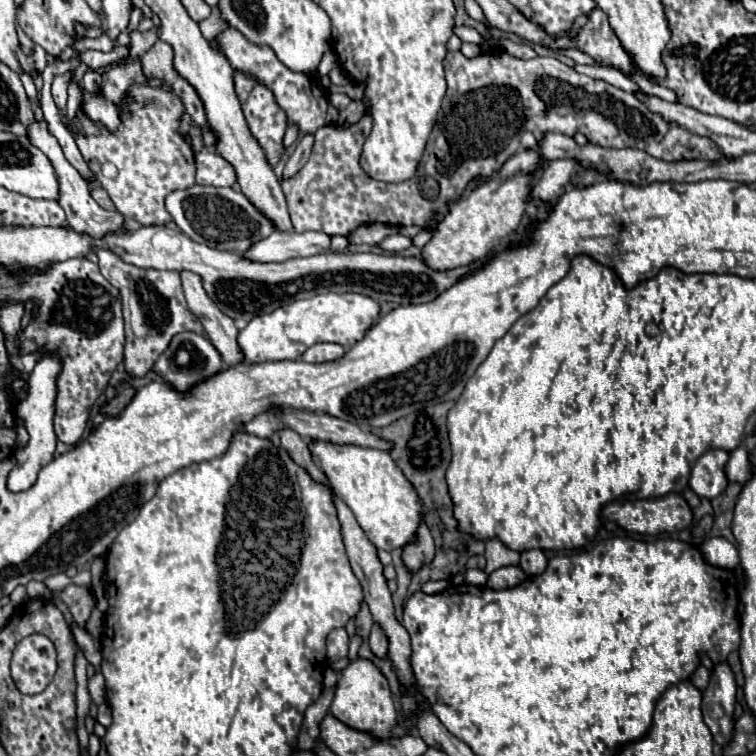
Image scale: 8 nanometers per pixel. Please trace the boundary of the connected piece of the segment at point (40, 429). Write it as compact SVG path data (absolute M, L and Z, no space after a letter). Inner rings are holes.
M46 352L40 356L40 360L36 362L32 374L30 374L30 380L28 380L28 388L26 388L26 398L20 400L14 408L16 416L24 422L28 434L30 434L30 440L28 440L28 446L20 450L20 460L18 460L18 466L10 472L8 476L8 490L10 492L22 492L26 488L30 488L38 476L38 472L54 458L54 450L56 450L56 434L54 434L54 426L52 426L52 420L54 420L54 402L56 402L56 394L58 394L58 388L56 388L56 380L62 372L62 360L56 352Z

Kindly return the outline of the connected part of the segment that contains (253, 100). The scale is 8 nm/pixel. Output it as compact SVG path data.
M240 70L234 72L234 90L238 94L238 100L240 100L240 106L242 106L242 112L244 112L244 118L248 122L248 128L250 128L252 136L258 140L260 148L264 150L268 164L274 168L280 162L280 158L284 156L282 138L284 138L286 128L288 128L286 112L276 104L272 90L268 86L264 86L260 80L256 80L254 76L246 74L246 72L240 72Z

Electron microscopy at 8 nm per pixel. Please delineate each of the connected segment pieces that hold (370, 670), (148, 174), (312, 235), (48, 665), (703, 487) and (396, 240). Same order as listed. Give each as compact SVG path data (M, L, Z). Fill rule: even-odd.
M364 658L350 662L342 670L340 680L338 680L338 690L336 690L332 706L330 706L330 714L334 714L340 722L344 722L346 726L350 726L354 730L368 732L376 740L392 738L394 728L398 726L396 706L394 706L388 682L382 676L382 672L370 660L364 660Z
M134 82L120 98L118 110L120 124L114 132L96 124L86 114L78 114L74 120L68 120L66 114L60 116L68 130L72 130L72 126L76 128L74 140L118 212L144 226L168 224L172 222L172 216L164 206L166 196L174 190L190 188L196 172L194 150L178 136L178 112L182 112L182 100L168 90ZM104 164L116 166L116 176L108 178L102 172Z
M278 232L252 244L242 256L252 262L286 262L292 258L304 258L322 254L330 248L330 236L324 232Z
M28 636L18 642L12 658L12 678L22 694L42 692L56 672L56 650L46 636Z
M708 450L698 458L690 480L690 488L698 496L714 498L720 494L720 472L724 472L728 456L726 450Z
M392 234L392 236L386 236L386 238L378 244L378 248L386 250L386 252L402 252L402 250L406 250L410 244L412 244L410 238L402 236L402 234Z

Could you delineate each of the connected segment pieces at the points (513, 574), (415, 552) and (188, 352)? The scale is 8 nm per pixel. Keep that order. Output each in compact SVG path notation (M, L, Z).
M506 566L506 568L498 568L488 576L488 588L492 590L502 590L502 588L514 588L516 584L520 584L522 580L526 580L526 574L522 572L520 566Z
M422 520L412 542L402 546L402 562L410 572L418 572L418 568L430 564L430 530Z
M180 332L170 340L164 354L156 360L154 370L164 382L170 382L176 390L184 392L184 390L192 388L194 384L202 382L202 378L218 372L220 366L222 366L222 358L206 336L200 336L200 334L194 334L194 332Z

